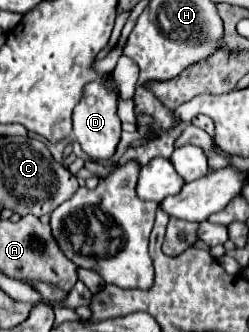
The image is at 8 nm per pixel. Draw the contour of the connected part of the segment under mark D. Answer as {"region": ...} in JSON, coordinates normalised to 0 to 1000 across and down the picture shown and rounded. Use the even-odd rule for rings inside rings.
{"region":[[[357,253],[341,289],[293,331],[293,410],[325,434],[325,452],[373,488],[438,482],[486,422],[486,361],[470,349],[470,277],[438,277],[414,253]]]}

